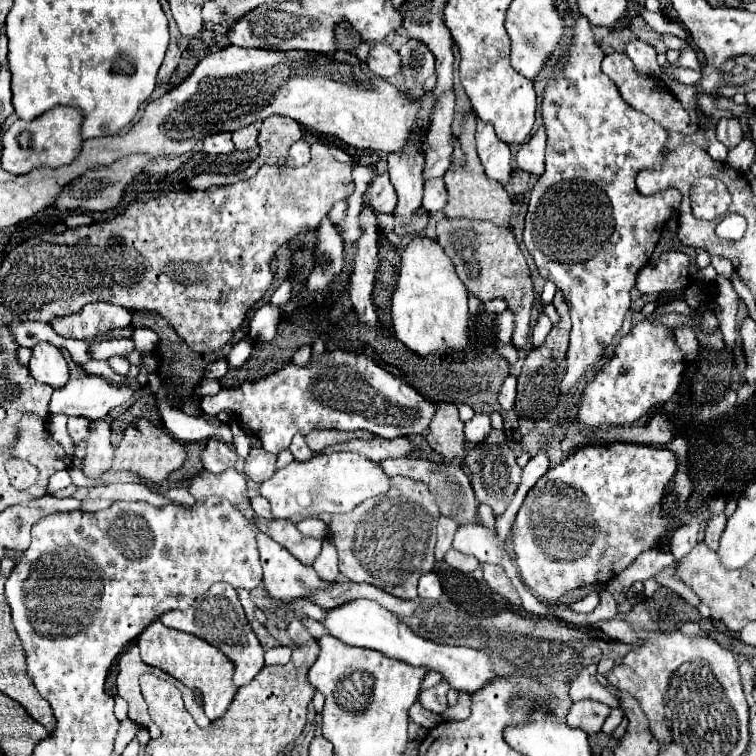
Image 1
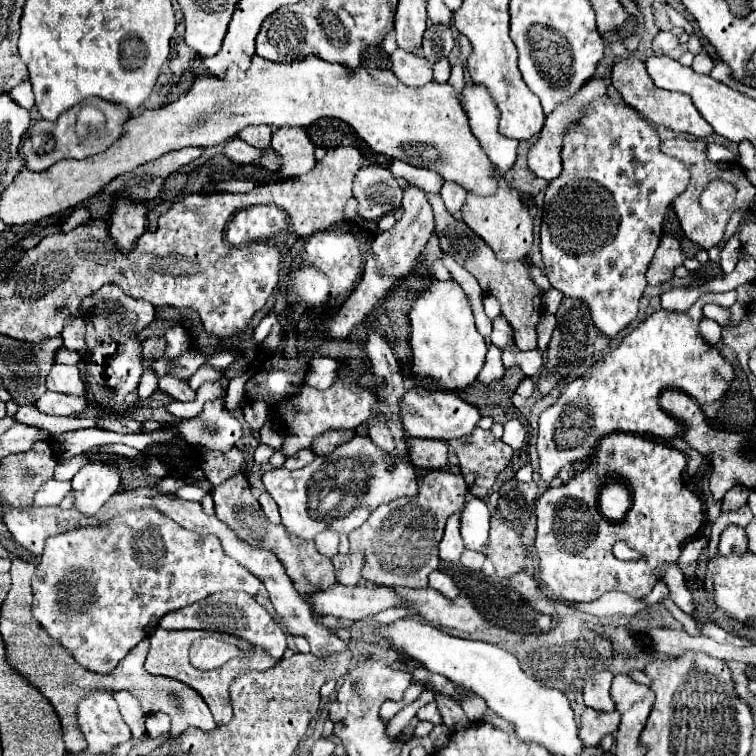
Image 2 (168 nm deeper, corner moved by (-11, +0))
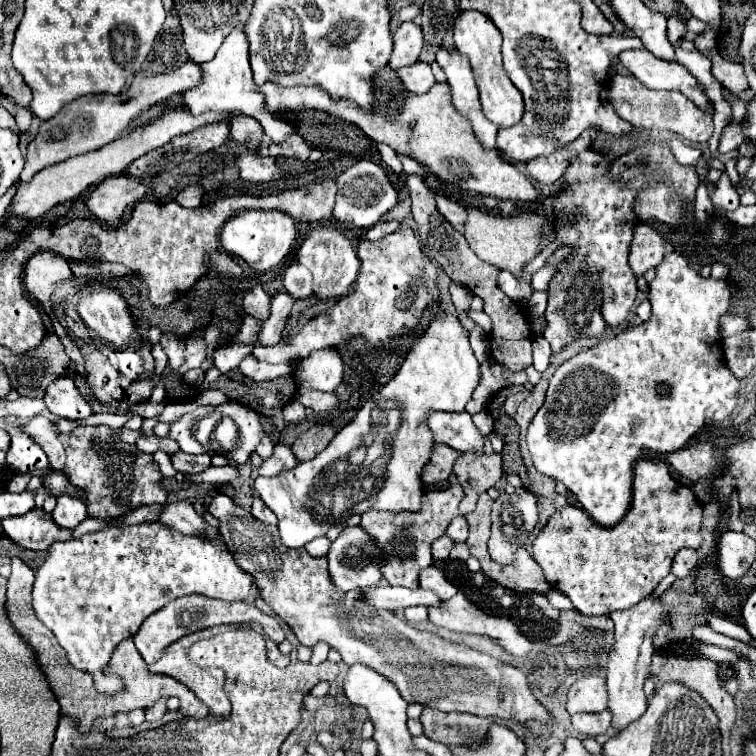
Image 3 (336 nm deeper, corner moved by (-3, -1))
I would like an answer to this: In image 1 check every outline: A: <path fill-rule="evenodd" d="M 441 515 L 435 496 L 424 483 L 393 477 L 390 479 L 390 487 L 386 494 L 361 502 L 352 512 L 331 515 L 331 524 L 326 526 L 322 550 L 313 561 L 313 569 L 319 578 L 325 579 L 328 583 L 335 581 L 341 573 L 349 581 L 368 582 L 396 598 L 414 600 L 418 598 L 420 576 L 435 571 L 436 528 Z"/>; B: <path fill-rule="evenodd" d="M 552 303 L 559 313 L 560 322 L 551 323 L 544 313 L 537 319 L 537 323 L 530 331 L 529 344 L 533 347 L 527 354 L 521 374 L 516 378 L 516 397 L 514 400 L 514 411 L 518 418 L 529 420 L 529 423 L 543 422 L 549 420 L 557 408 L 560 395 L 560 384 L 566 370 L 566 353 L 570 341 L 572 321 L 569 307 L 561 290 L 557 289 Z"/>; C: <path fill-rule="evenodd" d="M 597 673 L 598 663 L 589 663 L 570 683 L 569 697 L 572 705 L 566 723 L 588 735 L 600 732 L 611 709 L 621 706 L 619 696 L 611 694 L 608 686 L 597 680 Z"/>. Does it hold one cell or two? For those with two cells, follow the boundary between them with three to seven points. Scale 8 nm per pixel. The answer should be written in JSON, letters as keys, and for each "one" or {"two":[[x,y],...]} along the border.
{"A":{"two":[[324,539],[326,538],[335,548],[337,553],[337,569],[340,572]]},"B":{"two":[[553,325],[544,340],[533,348]]},"C":{"two":[[572,703],[582,699],[593,699],[601,701],[612,708]]}}

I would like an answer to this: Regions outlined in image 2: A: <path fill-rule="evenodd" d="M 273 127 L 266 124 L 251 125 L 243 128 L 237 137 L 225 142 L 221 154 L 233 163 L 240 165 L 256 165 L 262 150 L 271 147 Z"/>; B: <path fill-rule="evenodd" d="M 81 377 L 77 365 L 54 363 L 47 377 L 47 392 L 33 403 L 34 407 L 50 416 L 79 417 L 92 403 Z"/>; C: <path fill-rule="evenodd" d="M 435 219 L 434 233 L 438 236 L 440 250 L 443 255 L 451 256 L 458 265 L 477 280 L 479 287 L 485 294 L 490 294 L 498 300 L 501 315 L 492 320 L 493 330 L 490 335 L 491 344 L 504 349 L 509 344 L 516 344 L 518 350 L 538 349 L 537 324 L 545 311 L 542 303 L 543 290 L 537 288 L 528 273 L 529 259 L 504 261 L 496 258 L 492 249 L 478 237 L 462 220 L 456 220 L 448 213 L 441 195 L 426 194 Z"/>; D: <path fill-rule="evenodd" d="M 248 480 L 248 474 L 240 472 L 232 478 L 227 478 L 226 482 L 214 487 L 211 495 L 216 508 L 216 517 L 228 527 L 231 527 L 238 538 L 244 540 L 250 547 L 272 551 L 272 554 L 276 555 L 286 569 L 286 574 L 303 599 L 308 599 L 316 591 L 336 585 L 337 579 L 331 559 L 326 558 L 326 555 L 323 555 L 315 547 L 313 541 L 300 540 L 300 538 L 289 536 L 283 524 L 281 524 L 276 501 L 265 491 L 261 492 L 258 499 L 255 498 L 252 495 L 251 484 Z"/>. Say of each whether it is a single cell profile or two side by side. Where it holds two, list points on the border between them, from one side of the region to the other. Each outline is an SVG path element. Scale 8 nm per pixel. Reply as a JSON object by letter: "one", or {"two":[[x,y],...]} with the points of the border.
{"A":{"two":[[237,137],[249,143],[261,151]]},"B":{"two":[[47,390],[67,393],[86,396]]},"C":{"two":[[500,315],[512,328],[513,342]]},"D":{"two":[[257,499],[263,512],[274,523],[280,523]]}}

